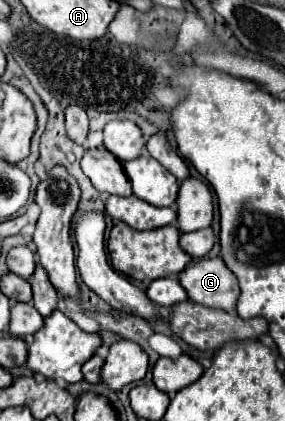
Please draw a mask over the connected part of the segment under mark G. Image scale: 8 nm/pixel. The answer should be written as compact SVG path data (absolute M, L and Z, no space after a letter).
M222 257L200 259L188 265L180 275L180 285L186 289L188 299L224 311L234 311L240 297L236 275L226 267Z

